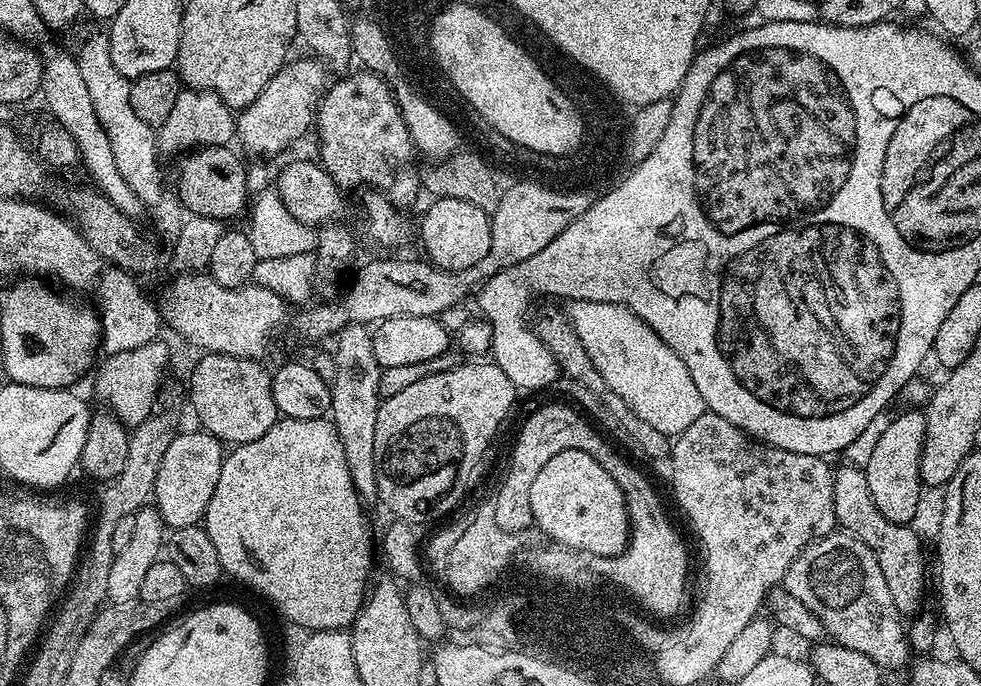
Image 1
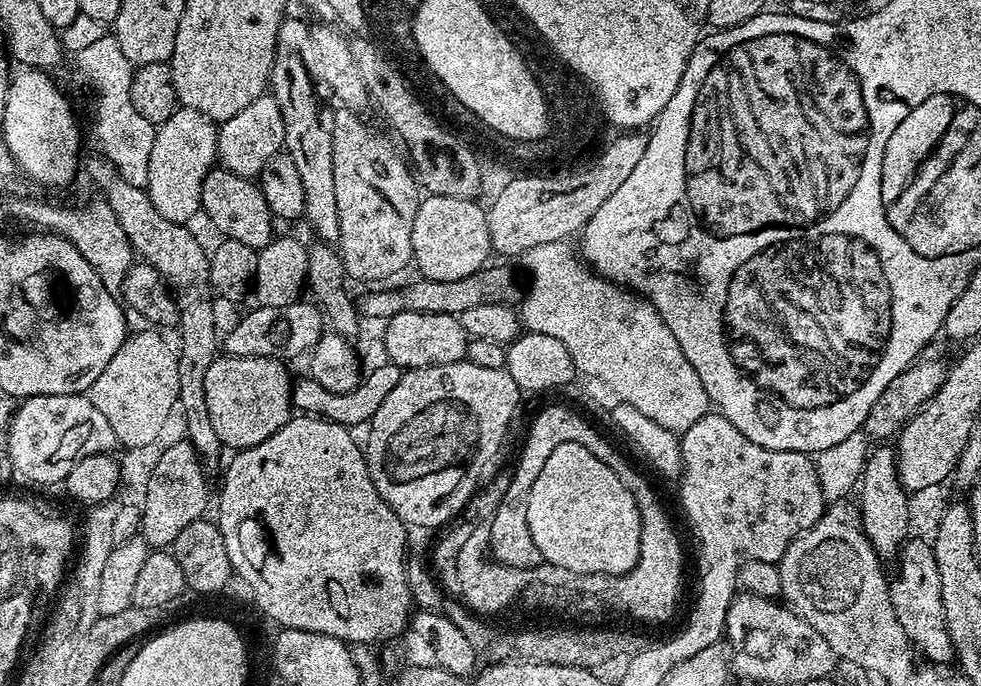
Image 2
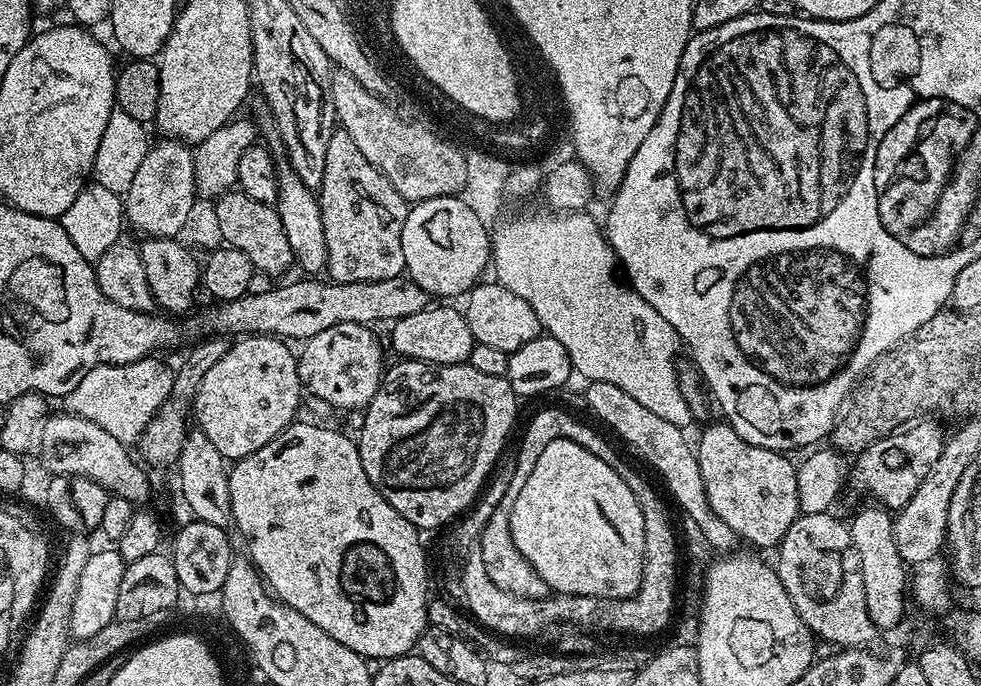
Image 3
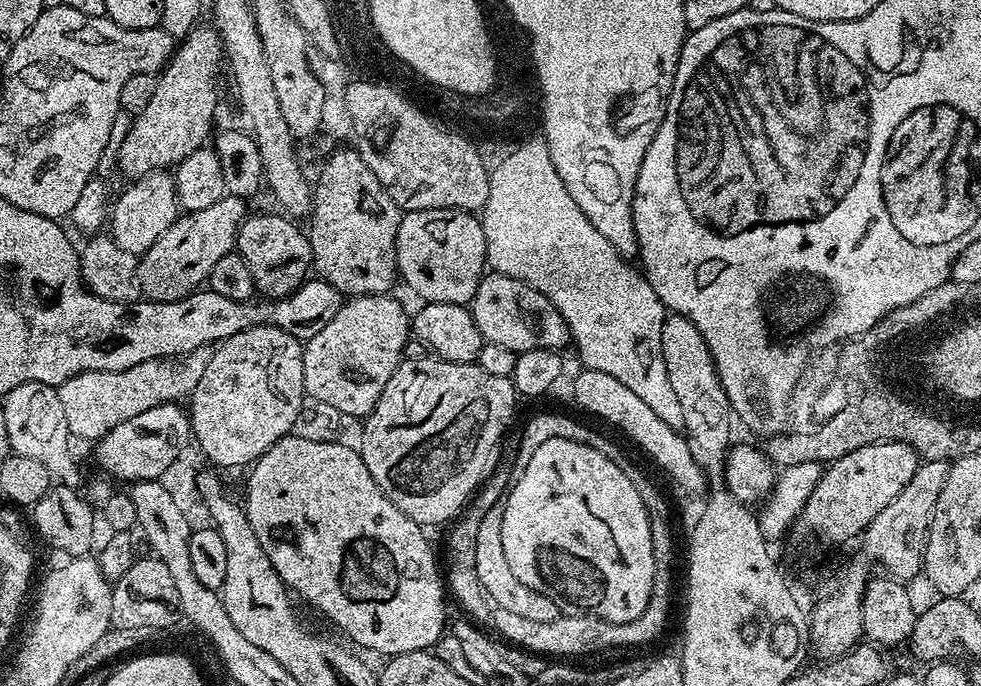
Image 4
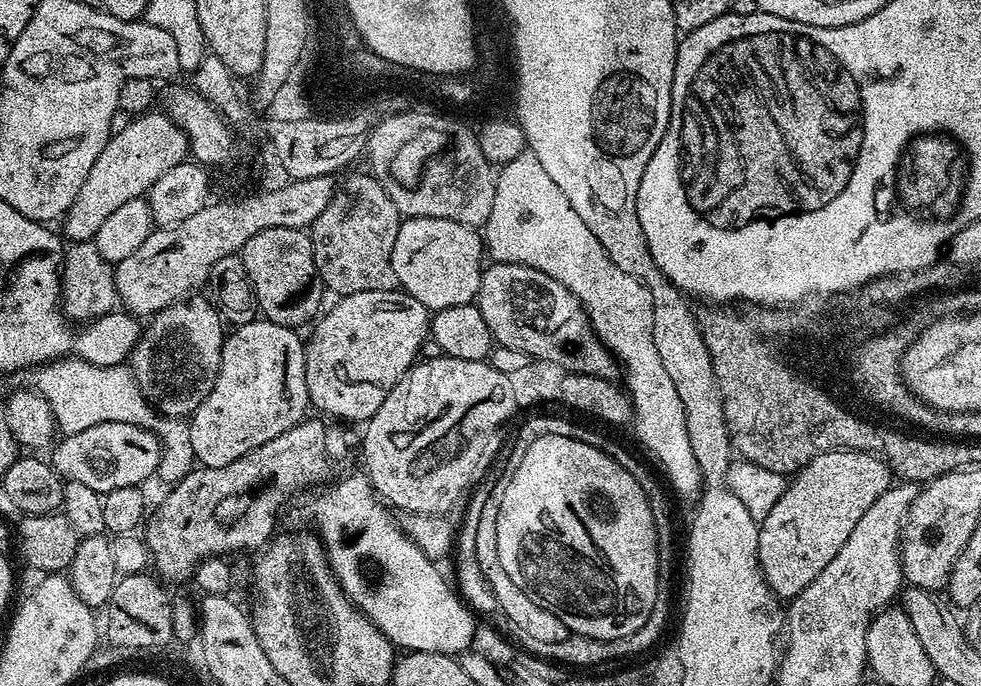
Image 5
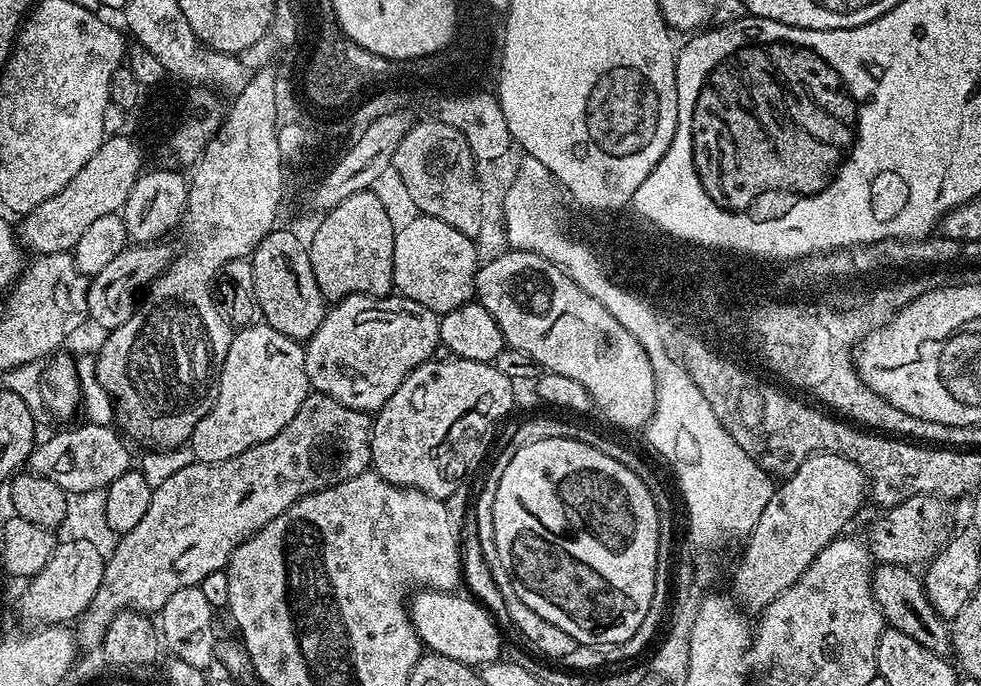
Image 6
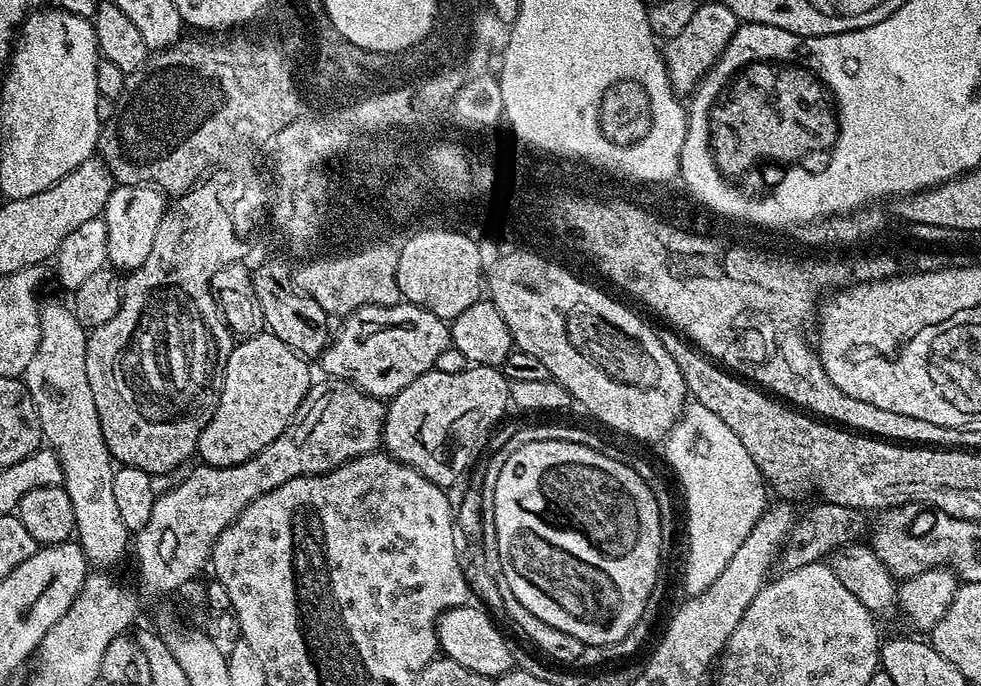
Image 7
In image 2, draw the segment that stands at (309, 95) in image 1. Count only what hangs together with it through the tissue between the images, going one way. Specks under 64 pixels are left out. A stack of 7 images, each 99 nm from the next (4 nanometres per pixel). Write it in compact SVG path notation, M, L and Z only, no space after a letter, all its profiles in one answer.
M271 94L254 98L246 110L238 110L234 118L223 121L216 134L216 159L219 167L227 172L249 178L259 177L266 162L274 158L284 148L284 123Z

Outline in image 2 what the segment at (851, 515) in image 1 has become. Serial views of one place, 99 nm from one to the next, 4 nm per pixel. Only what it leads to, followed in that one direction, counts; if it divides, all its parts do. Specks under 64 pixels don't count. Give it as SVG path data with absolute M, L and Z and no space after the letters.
M927 539L905 540L896 562L896 577L891 577L888 593L894 614L898 614L898 626L902 626L909 644L918 649L919 655L921 652L928 659L925 661L936 666L951 665L956 651L946 626L946 614L942 606L942 578L938 574L938 558L934 558L931 543Z

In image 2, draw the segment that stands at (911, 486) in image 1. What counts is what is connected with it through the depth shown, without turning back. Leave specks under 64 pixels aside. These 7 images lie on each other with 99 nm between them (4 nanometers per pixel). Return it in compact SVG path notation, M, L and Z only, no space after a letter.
M876 446L869 451L868 461L864 463L864 473L860 475L858 496L860 492L859 527L864 537L872 544L872 549L881 558L895 557L905 540L909 539L908 527L912 524L912 512L908 509L909 493L900 485L896 476L894 452L891 447Z

